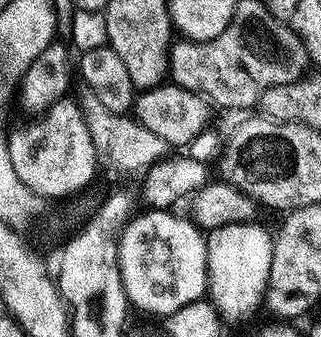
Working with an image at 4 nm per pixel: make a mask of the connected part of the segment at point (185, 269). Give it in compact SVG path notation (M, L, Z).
M148 208L145 213L132 216L123 226L117 240L119 243L119 274L128 302L143 313L156 313L166 319L194 301L204 300L207 284L207 238L204 230L186 216L178 217L166 208Z

